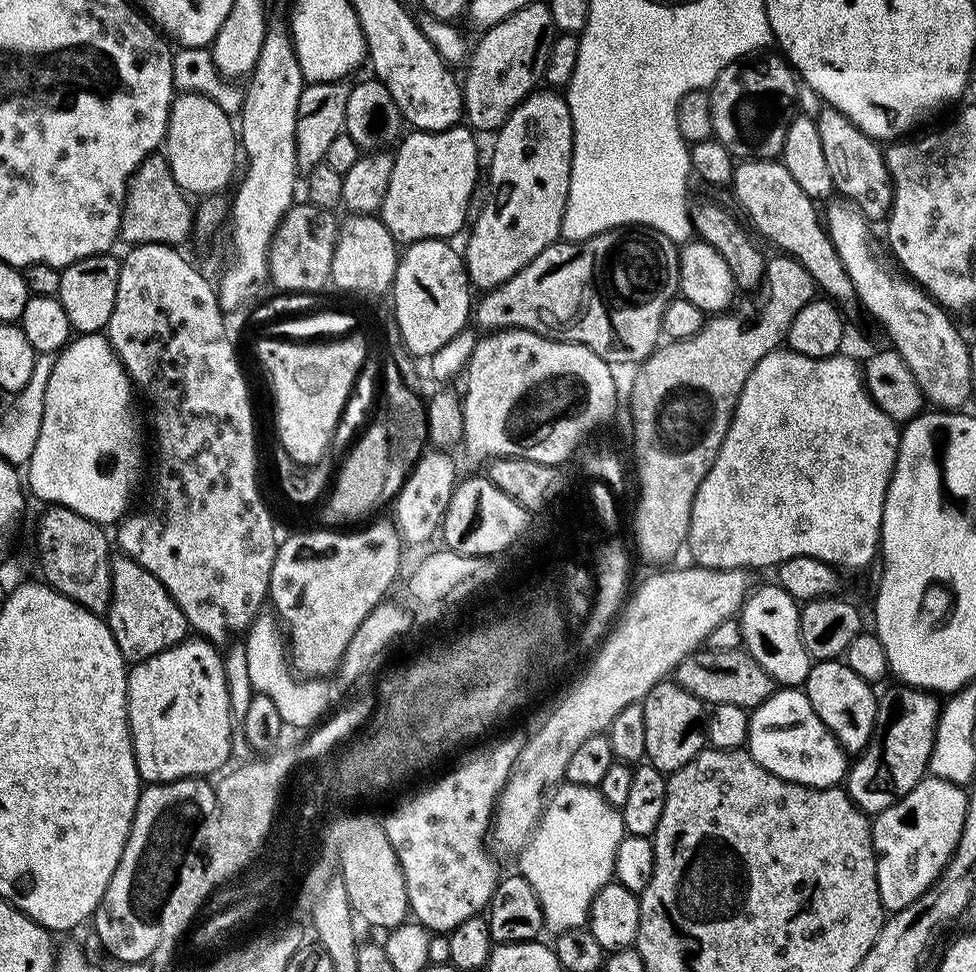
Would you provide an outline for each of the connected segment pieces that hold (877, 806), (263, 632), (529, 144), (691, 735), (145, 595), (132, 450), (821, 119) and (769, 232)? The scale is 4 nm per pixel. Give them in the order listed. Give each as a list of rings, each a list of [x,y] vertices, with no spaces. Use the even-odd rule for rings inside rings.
[[[909,684],[895,687],[879,693],[876,701],[876,725],[870,742],[851,761],[846,773],[848,797],[869,814],[886,810],[886,806],[894,806],[894,802],[918,786],[918,782],[929,771],[932,751],[936,745],[941,701],[933,693],[925,692],[922,688],[912,688]]]
[[[261,614],[253,620],[242,640],[246,652],[247,673],[253,693],[261,692],[278,706],[278,714],[285,725],[311,729],[325,719],[328,708],[328,688],[320,678],[301,678],[290,667],[286,651],[286,636],[275,615]]]
[[[537,90],[530,93],[527,98],[517,104],[510,118],[502,125],[500,131],[495,133],[494,140],[496,140],[496,145],[492,148],[492,169],[488,172],[489,178],[487,177],[490,181],[490,195],[480,217],[471,221],[472,233],[468,236],[468,245],[462,248],[464,267],[468,270],[471,287],[476,290],[497,288],[502,282],[506,282],[514,274],[522,271],[531,260],[538,258],[542,250],[546,250],[551,244],[561,239],[560,227],[566,210],[566,198],[570,190],[570,170],[572,169],[572,115],[568,109],[567,99],[556,90]]]
[[[671,679],[661,680],[646,694],[642,702],[646,714],[646,750],[647,763],[662,773],[678,771],[686,762],[703,752],[706,747],[706,705],[703,700],[694,698],[682,686]]]
[[[123,554],[112,558],[112,601],[106,613],[108,629],[114,634],[114,642],[118,642],[118,650],[125,661],[143,662],[162,654],[162,650],[170,650],[175,644],[180,644],[189,635],[186,614],[174,602],[174,598],[134,558]]]
[[[83,333],[71,339],[57,355],[48,386],[46,386],[45,412],[42,414],[41,432],[38,434],[33,456],[29,458],[26,465],[26,471],[28,471],[28,476],[26,474],[27,491],[32,496],[34,494],[38,499],[45,500],[43,502],[45,505],[69,508],[72,512],[82,514],[82,518],[90,518],[101,526],[109,526],[108,524],[112,523],[115,525],[129,515],[128,503],[131,502],[132,491],[135,490],[136,483],[140,480],[140,463],[144,460],[144,436],[140,433],[140,420],[136,417],[136,408],[132,405],[132,396],[134,397],[134,389],[131,380],[126,375],[120,359],[114,354],[113,348],[103,333]]]
[[[831,106],[821,107],[816,120],[818,135],[826,150],[826,163],[830,166],[833,189],[847,200],[856,203],[869,221],[887,217],[892,209],[892,179],[884,161],[884,152],[877,141],[867,136],[846,114]]]
[[[741,159],[733,170],[730,190],[736,195],[741,208],[739,211],[746,220],[748,215],[747,223],[757,233],[760,231],[770,243],[777,244],[780,247],[777,249],[781,253],[799,260],[815,280],[815,287],[825,297],[841,305],[856,300],[856,291],[850,282],[850,274],[846,274],[846,266],[842,266],[842,258],[838,258],[834,250],[817,205],[799,188],[798,182],[794,182],[790,170],[786,170],[786,166],[781,164],[779,159]]]

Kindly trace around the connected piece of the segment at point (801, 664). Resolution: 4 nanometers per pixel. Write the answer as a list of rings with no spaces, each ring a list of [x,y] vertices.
[[[769,582],[765,588],[758,588],[749,591],[748,599],[738,613],[743,647],[758,662],[758,666],[762,666],[762,670],[770,673],[777,685],[803,685],[808,677],[810,657],[806,646],[802,646],[800,604],[775,582]]]

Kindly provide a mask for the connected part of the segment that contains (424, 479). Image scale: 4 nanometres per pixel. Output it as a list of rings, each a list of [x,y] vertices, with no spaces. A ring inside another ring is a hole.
[[[425,451],[413,467],[407,480],[394,500],[394,523],[405,544],[422,544],[439,531],[448,509],[450,498],[458,482],[456,464],[449,451]]]

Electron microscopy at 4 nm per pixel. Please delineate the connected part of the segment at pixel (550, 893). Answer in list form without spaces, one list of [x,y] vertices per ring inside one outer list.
[[[564,782],[548,797],[548,804],[536,821],[536,828],[518,854],[518,872],[526,878],[526,882],[530,882],[530,886],[534,886],[545,925],[549,929],[553,928],[553,933],[583,929],[587,925],[594,894],[598,894],[598,890],[602,890],[602,886],[613,879],[614,858],[625,834],[621,809],[611,808],[602,798],[599,787],[587,788]]]

